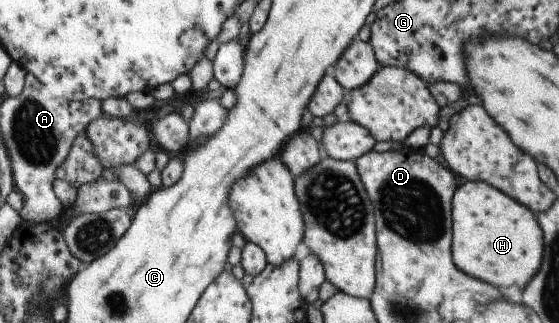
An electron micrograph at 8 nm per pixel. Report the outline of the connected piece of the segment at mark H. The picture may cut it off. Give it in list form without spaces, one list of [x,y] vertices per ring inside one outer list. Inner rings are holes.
[[[467,181],[456,188],[451,201],[451,258],[458,270],[478,280],[490,282],[496,288],[524,288],[540,266],[542,246],[542,232],[528,208],[524,208],[522,204],[514,202],[512,198],[483,181]]]

